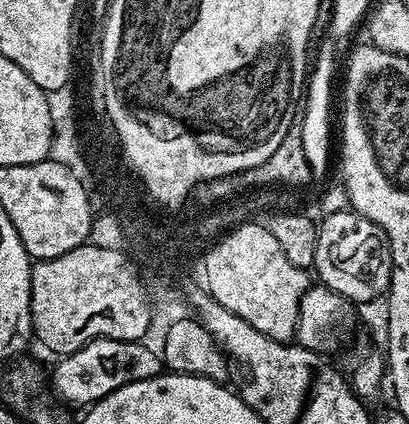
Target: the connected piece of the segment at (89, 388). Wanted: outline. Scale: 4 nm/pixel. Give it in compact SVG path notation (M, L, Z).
M95 338L94 341L87 342L74 353L61 357L52 374L50 370L51 393L69 407L87 408L126 384L158 376L162 372L161 355L157 351L155 354L150 347L144 345L143 341L127 342L109 338Z

